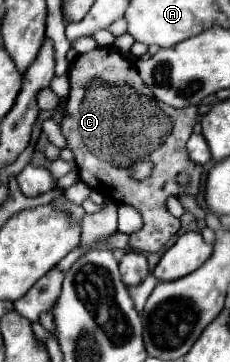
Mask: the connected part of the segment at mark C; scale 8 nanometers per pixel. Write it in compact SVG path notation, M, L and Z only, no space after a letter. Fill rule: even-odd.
M101 47L101 49L95 49L93 53L79 55L71 63L69 79L71 79L71 95L67 99L65 115L61 121L61 133L65 135L67 147L71 149L73 157L75 157L81 181L87 183L91 189L95 189L97 193L101 193L105 199L131 205L141 213L143 227L129 235L129 247L133 251L139 251L139 253L161 251L165 247L165 243L179 231L177 217L173 217L165 207L167 197L177 197L179 193L197 195L197 191L199 191L201 167L195 165L187 157L187 149L185 149L185 143L187 143L189 135L193 133L193 125L197 123L197 107L175 109L175 107L169 107L169 105L157 101L155 95L151 95L151 89L143 85L135 63L129 61L127 57L123 57L113 47ZM139 161L153 163L153 171L145 181L131 177L133 167ZM179 173L189 175L189 185L185 189L181 189L181 185L177 183Z

